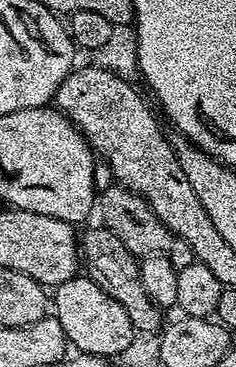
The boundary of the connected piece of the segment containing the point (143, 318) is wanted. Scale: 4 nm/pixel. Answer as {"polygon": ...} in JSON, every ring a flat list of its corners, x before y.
{"polygon":[[96,225,91,227,86,234,82,233,79,238,84,273,95,284,99,284,99,288,103,288,103,292,107,292,111,300,119,300,119,304,123,304,123,312,131,316,134,331,142,330,157,334,163,326,163,321,161,322,163,314,153,303,151,296,147,296,147,291,143,288,143,280,139,280,141,264,138,255,131,253,124,246,123,240,115,236,115,232,106,230,104,225]]}

